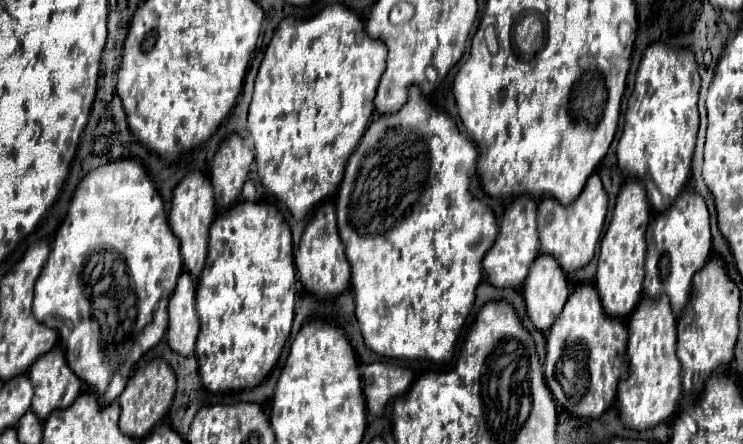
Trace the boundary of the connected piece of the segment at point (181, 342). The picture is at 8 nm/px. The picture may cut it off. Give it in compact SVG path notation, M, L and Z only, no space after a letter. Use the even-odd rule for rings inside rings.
M184 269L182 275L178 277L176 291L168 305L170 323L168 323L168 331L166 331L168 345L184 357L194 355L194 345L196 345L196 337L200 331L198 315L194 309L194 299L196 299L194 291L196 291L194 279Z

